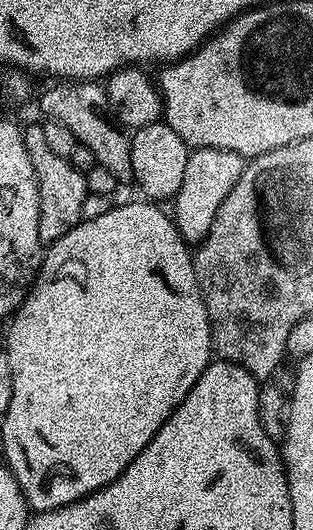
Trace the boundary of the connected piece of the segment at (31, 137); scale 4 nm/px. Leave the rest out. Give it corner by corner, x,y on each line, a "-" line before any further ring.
42,124
24,125
22,132
26,143
26,155
30,155
30,163
34,167
34,175
38,183
38,235
41,246
53,245
66,231
79,225
82,220
82,203
86,203
88,188
84,173
78,171
68,158
50,151
45,137
42,135

